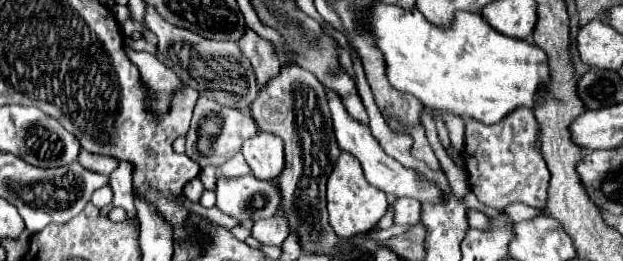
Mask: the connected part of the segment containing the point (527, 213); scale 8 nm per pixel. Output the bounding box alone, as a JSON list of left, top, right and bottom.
[506,204,540,222]

